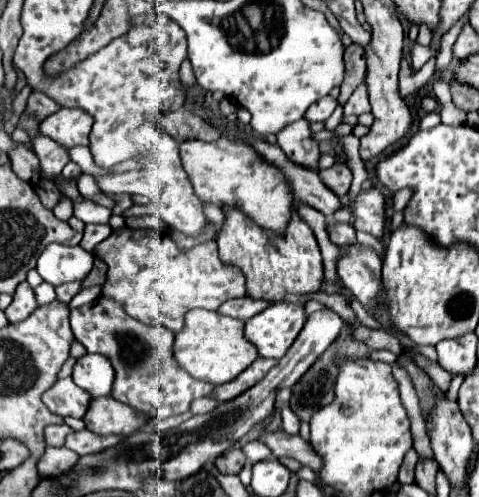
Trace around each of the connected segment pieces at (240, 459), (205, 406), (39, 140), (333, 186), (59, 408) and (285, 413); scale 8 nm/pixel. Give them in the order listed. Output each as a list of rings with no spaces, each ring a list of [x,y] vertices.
[[[228,450],[228,454],[222,454],[218,460],[216,460],[216,468],[222,472],[222,474],[238,474],[242,470],[246,462],[246,456],[240,452],[240,450]]]
[[[198,398],[198,400],[192,402],[190,412],[192,412],[192,414],[204,414],[204,412],[208,412],[208,410],[214,410],[216,406],[218,406],[218,402],[212,400],[212,398]]]
[[[42,134],[33,138],[31,142],[33,150],[40,160],[41,181],[53,180],[54,176],[61,174],[63,168],[70,162],[68,151]]]
[[[336,164],[336,166],[328,168],[328,170],[322,170],[320,172],[320,178],[340,198],[348,194],[350,184],[352,184],[352,172],[348,170],[346,164]]]
[[[64,378],[64,380],[58,380],[52,388],[46,390],[42,400],[48,406],[48,410],[52,410],[58,416],[82,418],[88,410],[92,396],[86,390],[78,388],[72,382],[72,378]]]
[[[284,407],[280,411],[282,417],[282,425],[288,434],[297,434],[300,430],[300,421],[289,407]]]

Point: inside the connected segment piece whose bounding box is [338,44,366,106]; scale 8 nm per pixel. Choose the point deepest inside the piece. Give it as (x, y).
(354, 59)

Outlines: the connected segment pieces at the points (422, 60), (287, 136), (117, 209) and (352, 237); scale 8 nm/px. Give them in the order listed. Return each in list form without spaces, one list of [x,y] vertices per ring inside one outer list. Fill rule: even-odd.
[[[415,43],[414,48],[412,48],[412,68],[420,70],[430,58],[436,58],[436,56],[438,56],[438,52],[434,52],[430,48],[424,48],[424,46],[418,46]]]
[[[306,118],[290,122],[276,134],[276,138],[278,138],[278,146],[284,150],[290,162],[294,162],[296,166],[320,172],[318,142],[312,138],[310,124]]]
[[[129,194],[110,195],[116,201],[116,206],[112,210],[112,214],[121,214],[133,206],[132,196]]]
[[[328,224],[328,230],[330,230],[332,242],[338,244],[340,248],[356,244],[356,230],[352,230],[350,224],[336,224],[336,226]]]

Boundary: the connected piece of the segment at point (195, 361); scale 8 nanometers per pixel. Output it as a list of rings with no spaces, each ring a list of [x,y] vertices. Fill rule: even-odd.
[[[190,310],[184,318],[184,330],[180,330],[174,338],[174,356],[178,366],[192,378],[218,386],[246,370],[258,358],[258,352],[244,338],[244,322],[212,310]]]

